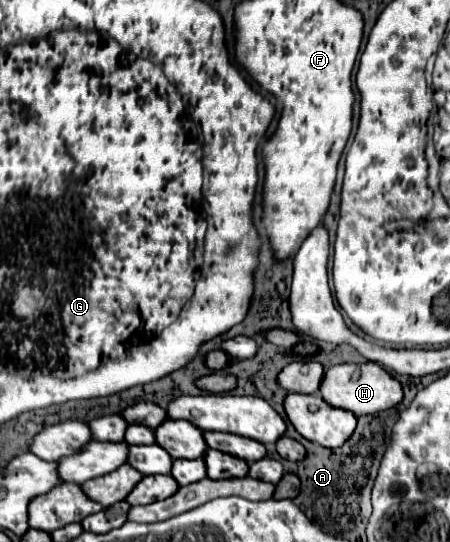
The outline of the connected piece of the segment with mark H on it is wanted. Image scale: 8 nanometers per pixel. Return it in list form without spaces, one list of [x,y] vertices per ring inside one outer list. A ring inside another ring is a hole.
[[[374,362],[340,364],[326,370],[320,384],[320,394],[330,406],[350,410],[352,414],[362,416],[362,414],[376,414],[380,410],[388,410],[396,406],[402,400],[402,386],[394,376],[390,376],[382,366]]]

